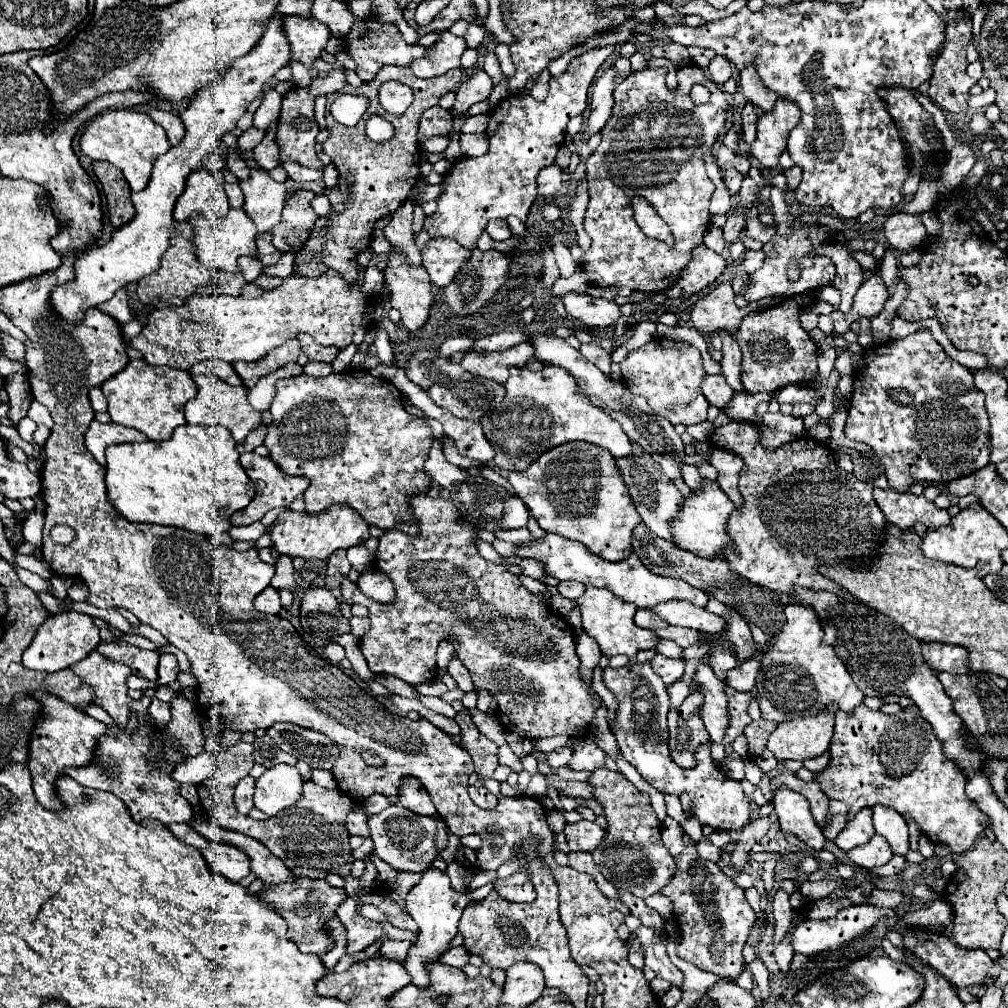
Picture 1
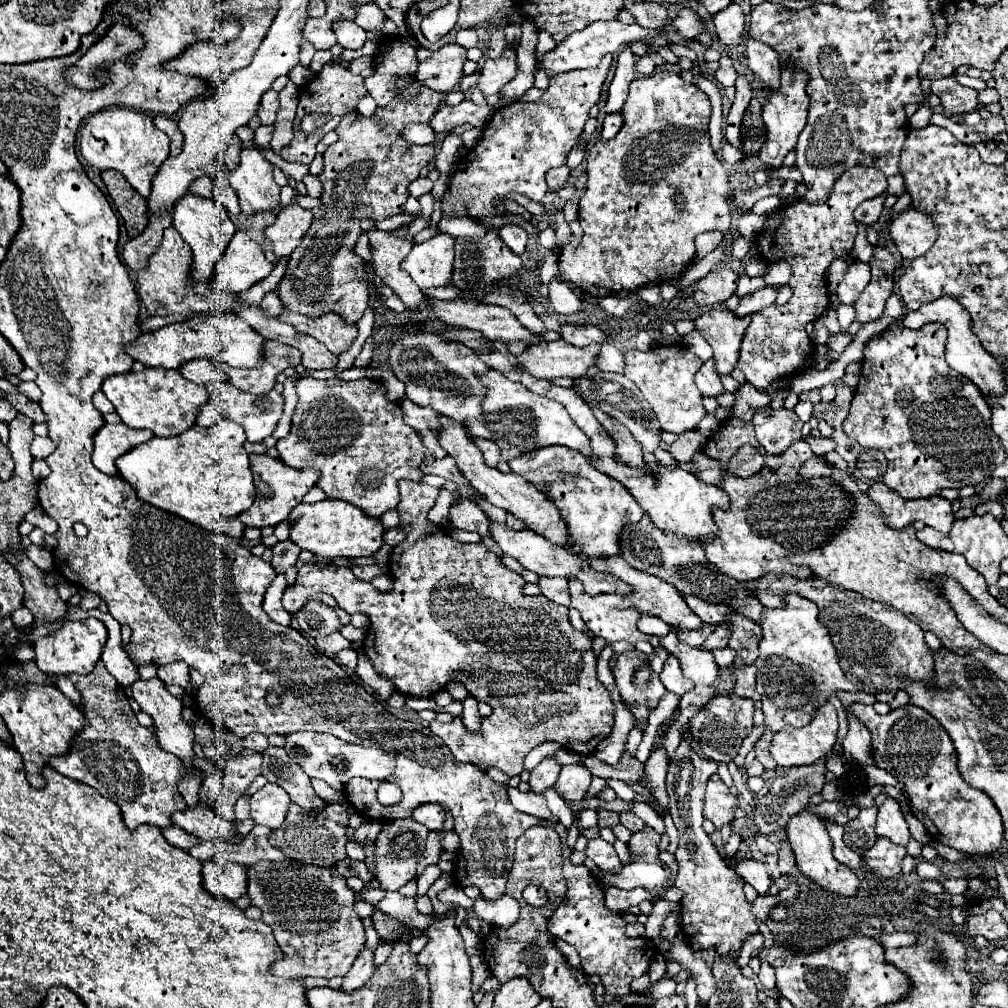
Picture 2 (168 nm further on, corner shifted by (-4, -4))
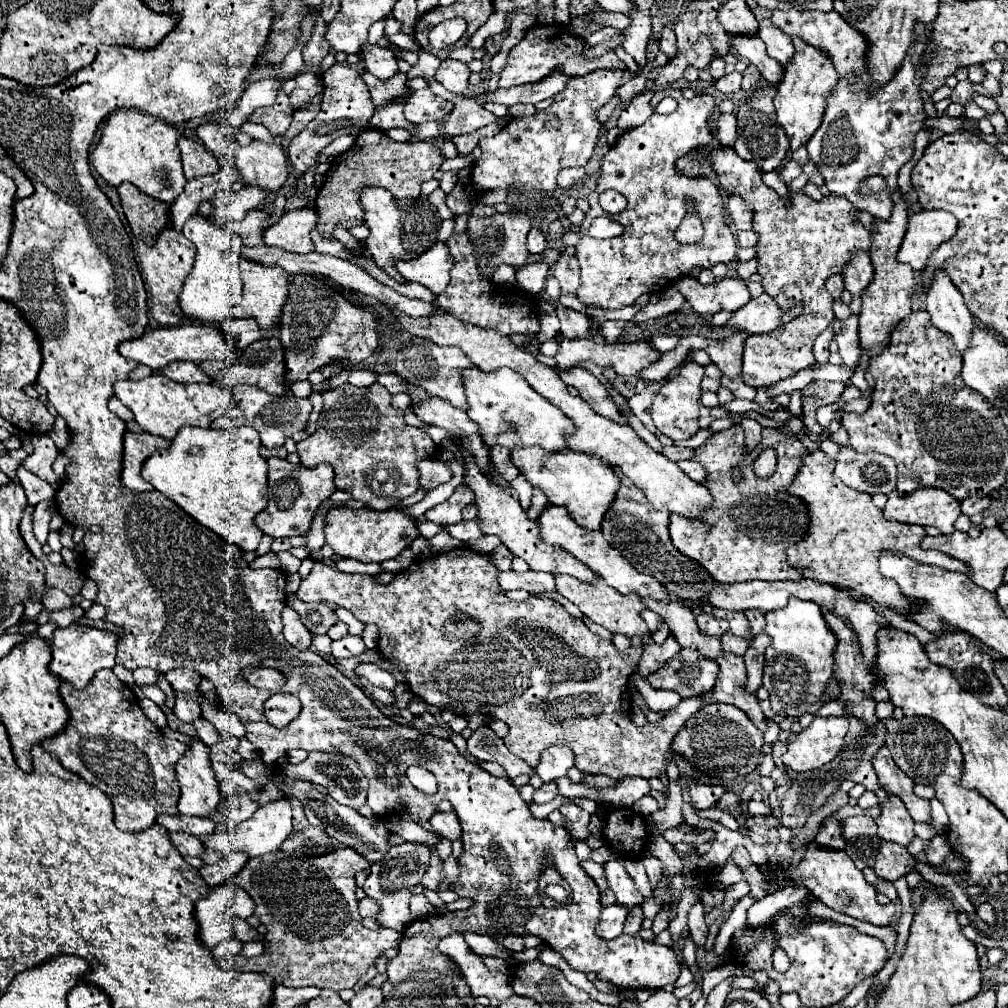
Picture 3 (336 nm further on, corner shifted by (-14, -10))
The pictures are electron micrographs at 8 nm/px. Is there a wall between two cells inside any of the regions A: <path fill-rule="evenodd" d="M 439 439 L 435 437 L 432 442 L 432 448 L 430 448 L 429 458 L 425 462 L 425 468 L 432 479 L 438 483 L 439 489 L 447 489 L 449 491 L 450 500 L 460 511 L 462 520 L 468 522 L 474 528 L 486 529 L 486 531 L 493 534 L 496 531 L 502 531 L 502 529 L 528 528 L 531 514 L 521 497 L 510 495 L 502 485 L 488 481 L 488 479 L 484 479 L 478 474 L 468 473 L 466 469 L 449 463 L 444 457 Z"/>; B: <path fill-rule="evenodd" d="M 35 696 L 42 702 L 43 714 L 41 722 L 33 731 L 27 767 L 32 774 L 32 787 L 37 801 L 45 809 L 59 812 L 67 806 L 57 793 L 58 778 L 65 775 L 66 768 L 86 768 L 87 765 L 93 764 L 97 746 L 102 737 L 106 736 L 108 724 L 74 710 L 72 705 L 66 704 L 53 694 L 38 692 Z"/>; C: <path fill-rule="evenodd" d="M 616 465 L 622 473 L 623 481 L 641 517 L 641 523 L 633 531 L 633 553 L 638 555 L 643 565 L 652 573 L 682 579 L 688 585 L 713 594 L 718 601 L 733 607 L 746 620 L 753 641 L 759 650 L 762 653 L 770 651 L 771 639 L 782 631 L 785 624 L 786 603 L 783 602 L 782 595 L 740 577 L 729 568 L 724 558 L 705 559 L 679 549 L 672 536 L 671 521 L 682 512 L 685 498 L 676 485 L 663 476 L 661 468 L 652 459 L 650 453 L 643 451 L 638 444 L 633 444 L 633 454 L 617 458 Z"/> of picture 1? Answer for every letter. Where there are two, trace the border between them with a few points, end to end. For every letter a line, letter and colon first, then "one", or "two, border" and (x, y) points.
A: one
B: one
C: two, border (641, 522), (661, 538), (674, 542)

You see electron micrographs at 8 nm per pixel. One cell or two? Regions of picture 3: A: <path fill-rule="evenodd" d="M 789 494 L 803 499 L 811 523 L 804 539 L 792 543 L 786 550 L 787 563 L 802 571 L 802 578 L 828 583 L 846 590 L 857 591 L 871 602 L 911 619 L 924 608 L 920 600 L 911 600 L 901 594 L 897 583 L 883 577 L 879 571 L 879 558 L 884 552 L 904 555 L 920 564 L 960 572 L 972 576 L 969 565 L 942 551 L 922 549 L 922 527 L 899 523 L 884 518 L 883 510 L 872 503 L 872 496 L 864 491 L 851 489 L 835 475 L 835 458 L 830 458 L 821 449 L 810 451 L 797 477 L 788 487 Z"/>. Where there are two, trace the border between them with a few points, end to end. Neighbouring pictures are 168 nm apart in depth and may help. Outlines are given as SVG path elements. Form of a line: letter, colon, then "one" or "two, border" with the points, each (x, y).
A: one

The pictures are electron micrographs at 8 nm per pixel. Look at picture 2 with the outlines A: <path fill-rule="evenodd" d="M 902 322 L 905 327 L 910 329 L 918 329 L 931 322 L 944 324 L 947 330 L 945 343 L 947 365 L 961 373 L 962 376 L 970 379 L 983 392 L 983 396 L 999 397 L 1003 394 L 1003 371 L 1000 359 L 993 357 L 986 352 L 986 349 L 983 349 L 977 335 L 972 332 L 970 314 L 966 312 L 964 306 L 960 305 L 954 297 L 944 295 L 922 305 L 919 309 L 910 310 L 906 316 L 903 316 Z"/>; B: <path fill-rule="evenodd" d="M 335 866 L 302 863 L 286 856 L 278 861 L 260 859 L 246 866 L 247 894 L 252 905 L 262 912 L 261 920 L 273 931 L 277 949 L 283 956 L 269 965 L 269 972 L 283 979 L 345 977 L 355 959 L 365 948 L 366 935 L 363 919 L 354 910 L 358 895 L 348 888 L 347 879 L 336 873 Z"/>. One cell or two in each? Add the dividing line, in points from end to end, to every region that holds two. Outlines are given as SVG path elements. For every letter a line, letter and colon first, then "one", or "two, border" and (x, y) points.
A: one
B: one

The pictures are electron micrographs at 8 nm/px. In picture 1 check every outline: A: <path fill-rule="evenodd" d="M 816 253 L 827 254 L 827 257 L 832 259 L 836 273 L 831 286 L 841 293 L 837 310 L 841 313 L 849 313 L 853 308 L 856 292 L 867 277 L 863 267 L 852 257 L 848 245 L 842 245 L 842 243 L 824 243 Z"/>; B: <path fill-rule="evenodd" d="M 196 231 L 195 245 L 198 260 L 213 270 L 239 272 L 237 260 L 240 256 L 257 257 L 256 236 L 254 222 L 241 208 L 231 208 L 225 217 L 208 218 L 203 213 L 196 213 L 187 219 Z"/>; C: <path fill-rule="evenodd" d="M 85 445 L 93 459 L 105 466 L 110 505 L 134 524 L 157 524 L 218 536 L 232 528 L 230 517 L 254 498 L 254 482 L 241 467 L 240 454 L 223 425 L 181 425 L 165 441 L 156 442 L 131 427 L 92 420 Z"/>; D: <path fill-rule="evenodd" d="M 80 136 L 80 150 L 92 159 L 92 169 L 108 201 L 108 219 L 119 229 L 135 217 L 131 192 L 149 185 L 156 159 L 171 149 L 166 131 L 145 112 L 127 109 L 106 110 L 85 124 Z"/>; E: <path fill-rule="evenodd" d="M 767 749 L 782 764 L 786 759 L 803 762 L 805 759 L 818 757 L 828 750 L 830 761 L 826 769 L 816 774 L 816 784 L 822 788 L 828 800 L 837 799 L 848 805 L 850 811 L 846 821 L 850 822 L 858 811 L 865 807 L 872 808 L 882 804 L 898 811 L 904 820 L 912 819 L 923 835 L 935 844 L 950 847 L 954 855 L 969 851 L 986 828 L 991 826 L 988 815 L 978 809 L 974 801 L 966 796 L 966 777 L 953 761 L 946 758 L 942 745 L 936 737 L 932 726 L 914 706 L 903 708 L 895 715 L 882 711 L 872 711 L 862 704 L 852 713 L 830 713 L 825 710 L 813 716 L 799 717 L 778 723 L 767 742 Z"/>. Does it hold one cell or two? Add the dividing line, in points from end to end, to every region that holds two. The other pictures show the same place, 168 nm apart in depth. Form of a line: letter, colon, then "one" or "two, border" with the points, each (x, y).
A: one
B: one
C: two, border (147, 440), (112, 444), (104, 453), (105, 466)
D: two, border (93, 162), (111, 162), (121, 171), (131, 191)
E: two, border (835, 714), (833, 733), (828, 749)

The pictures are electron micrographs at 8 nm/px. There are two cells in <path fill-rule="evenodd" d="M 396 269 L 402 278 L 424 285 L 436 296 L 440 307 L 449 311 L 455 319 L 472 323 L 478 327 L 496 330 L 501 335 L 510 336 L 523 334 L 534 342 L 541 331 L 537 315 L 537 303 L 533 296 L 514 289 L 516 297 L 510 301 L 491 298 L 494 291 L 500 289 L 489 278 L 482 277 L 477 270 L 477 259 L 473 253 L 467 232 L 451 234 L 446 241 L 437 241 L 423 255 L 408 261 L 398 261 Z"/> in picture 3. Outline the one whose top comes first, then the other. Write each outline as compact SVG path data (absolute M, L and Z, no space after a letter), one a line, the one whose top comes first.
M467 232L451 234L446 244L448 244L455 264L451 270L448 286L443 293L436 296L435 301L438 305L445 311L449 311L449 314L452 314L455 319L461 319L485 329L496 330L505 336L523 334L529 338L529 342L534 342L541 331L541 325L539 325L537 315L537 303L533 296L514 289L516 297L512 297L510 301L491 298L491 294L500 287L495 286L489 278L482 277L478 272L477 259Z
M437 241L416 259L398 261L396 269L406 282L415 281L430 289L433 295L438 296L448 286L454 264L455 260L450 253L448 244Z

